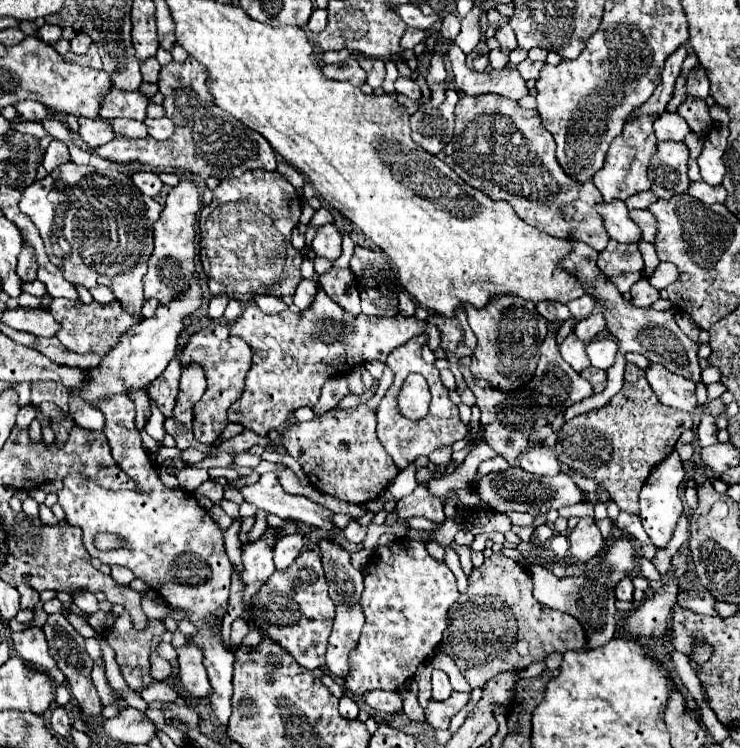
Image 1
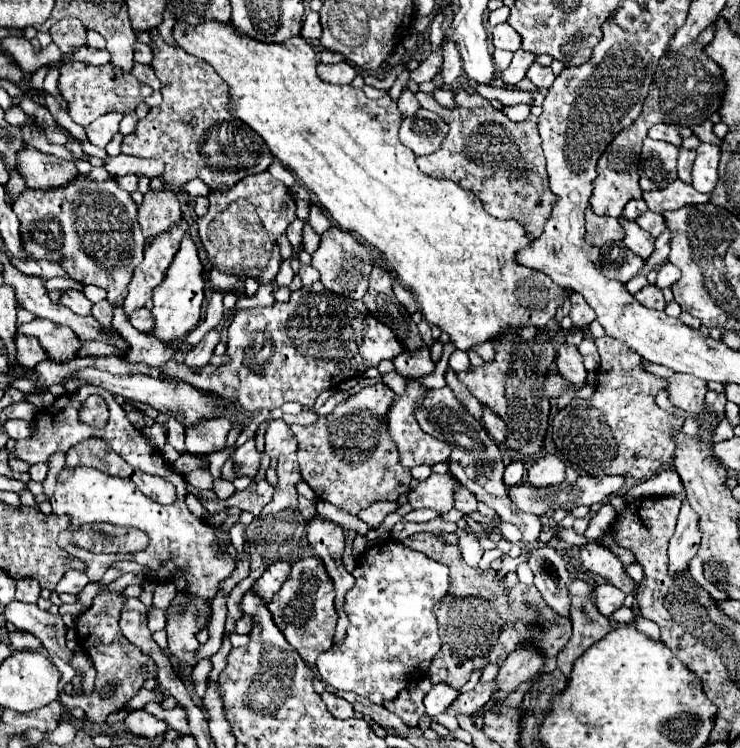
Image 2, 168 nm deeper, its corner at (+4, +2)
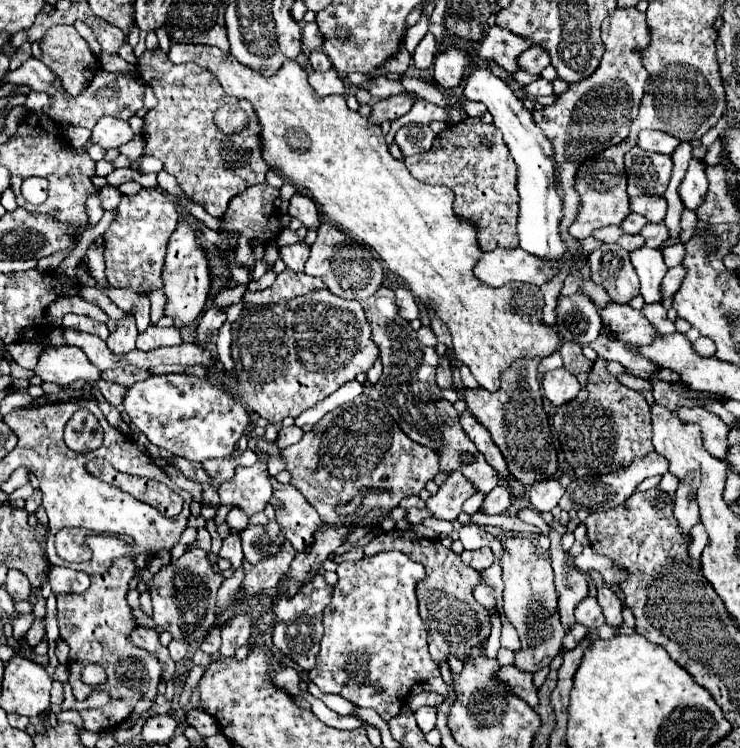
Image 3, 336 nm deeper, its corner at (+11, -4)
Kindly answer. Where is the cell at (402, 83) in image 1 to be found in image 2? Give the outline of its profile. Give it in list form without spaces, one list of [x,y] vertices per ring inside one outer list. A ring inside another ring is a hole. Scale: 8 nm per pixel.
[[[401,91],[401,95],[399,95],[399,99],[397,99],[397,107],[399,107],[399,111],[403,113],[403,117],[409,117],[409,115],[413,115],[417,109],[419,109],[419,103],[417,103],[417,97],[415,97],[415,93],[413,91]]]

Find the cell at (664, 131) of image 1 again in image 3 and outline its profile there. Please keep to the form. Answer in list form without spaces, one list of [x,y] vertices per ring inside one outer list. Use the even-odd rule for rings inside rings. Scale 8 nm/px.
[[[644,129],[638,135],[638,145],[646,151],[654,151],[654,153],[666,153],[670,155],[678,145],[680,139],[676,139],[674,135],[668,135],[664,131],[654,131],[654,129]]]

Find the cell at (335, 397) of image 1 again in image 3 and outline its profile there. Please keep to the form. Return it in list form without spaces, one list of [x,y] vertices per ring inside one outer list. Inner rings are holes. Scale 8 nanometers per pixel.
[[[296,425],[282,427],[282,429],[280,429],[280,433],[278,433],[278,439],[276,439],[276,445],[278,445],[280,449],[284,449],[284,447],[294,445],[296,441],[300,441],[300,439],[302,439],[302,435],[304,435],[304,431],[302,431],[302,429],[298,429]]]

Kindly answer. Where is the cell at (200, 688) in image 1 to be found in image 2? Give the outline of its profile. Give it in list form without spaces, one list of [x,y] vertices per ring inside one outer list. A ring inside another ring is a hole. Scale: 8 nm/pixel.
[[[187,597],[187,599],[189,599],[189,607],[185,613],[179,615],[175,609],[167,609],[165,631],[167,631],[167,643],[171,655],[177,661],[187,663],[189,667],[195,667],[197,649],[201,645],[195,633],[207,625],[205,617],[209,615],[209,607],[207,601],[195,601],[195,597]]]

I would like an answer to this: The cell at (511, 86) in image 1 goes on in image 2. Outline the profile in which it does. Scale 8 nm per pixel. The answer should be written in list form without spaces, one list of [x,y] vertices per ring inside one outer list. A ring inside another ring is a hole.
[[[521,49],[515,51],[511,65],[501,71],[501,81],[503,83],[519,83],[525,77],[525,73],[527,73],[529,65],[533,63],[533,59],[535,59],[533,53],[525,53]]]

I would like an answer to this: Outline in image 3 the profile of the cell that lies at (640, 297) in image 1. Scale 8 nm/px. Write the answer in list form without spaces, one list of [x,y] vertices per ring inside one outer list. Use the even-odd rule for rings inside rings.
[[[646,305],[646,307],[642,309],[642,313],[644,313],[644,317],[650,319],[650,323],[652,323],[662,335],[670,335],[670,333],[676,331],[674,323],[666,317],[666,309],[664,309],[662,305],[652,305],[652,307]]]

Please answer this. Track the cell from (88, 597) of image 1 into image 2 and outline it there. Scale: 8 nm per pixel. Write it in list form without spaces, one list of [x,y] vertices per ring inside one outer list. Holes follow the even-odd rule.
[[[67,571],[65,575],[63,575],[63,579],[57,583],[57,593],[61,595],[61,593],[71,593],[71,595],[79,595],[81,591],[83,591],[83,587],[89,583],[89,579],[87,579],[87,575],[85,573],[81,573],[81,571]]]

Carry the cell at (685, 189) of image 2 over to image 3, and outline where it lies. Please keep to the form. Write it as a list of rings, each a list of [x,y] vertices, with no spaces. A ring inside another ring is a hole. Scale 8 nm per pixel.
[[[634,197],[630,199],[630,211],[644,215],[650,223],[664,221],[666,199],[664,197]]]

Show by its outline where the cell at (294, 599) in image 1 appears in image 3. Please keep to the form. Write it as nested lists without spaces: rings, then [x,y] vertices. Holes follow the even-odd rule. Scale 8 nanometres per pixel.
[[[322,575],[312,577],[310,583],[306,583],[294,597],[280,595],[276,599],[276,625],[272,631],[272,643],[274,647],[284,653],[290,661],[294,661],[300,669],[310,671],[318,663],[318,651],[320,651],[320,639],[324,635],[322,627],[322,611],[328,605],[328,599],[332,595],[332,587],[324,581]]]

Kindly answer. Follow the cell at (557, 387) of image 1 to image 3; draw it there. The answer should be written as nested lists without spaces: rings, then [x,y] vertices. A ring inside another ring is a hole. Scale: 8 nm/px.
[[[502,483],[502,485],[498,485],[498,487],[494,487],[488,495],[486,495],[486,499],[482,501],[482,513],[486,513],[486,515],[498,515],[498,513],[504,513],[506,509],[510,507],[510,491],[508,491],[508,487]]]

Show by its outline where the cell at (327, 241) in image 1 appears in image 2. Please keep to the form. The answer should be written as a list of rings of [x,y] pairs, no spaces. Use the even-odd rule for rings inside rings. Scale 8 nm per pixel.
[[[311,205],[311,213],[309,213],[309,221],[307,223],[313,227],[313,231],[317,235],[323,235],[331,227],[331,221],[327,219],[327,215],[317,205]]]

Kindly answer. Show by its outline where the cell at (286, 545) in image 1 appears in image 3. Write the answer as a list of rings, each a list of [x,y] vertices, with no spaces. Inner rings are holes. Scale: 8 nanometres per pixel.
[[[232,615],[228,623],[222,627],[222,647],[220,647],[220,659],[234,657],[236,649],[242,645],[248,645],[252,631],[252,615]]]

